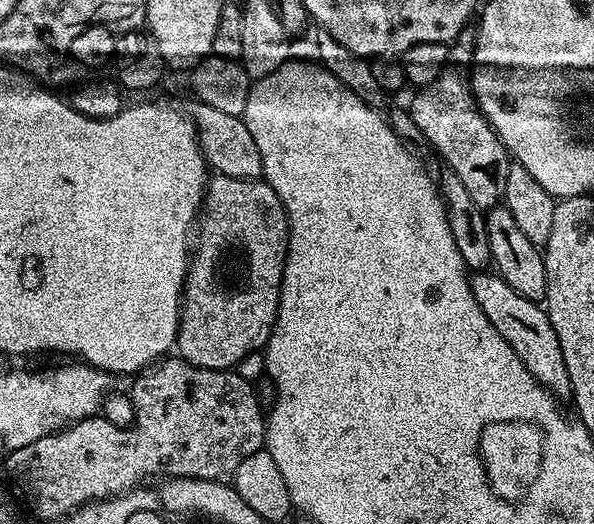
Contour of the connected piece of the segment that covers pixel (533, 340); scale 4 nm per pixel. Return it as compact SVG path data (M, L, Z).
M476 273L471 276L470 286L474 299L478 301L480 311L486 313L486 321L496 332L502 333L518 353L522 365L530 369L530 373L557 400L564 401L572 394L570 373L566 373L566 360L562 357L562 345L558 345L558 333L554 333L554 325L550 325L547 310L537 300L522 297L518 289L510 289L502 276L495 273Z

